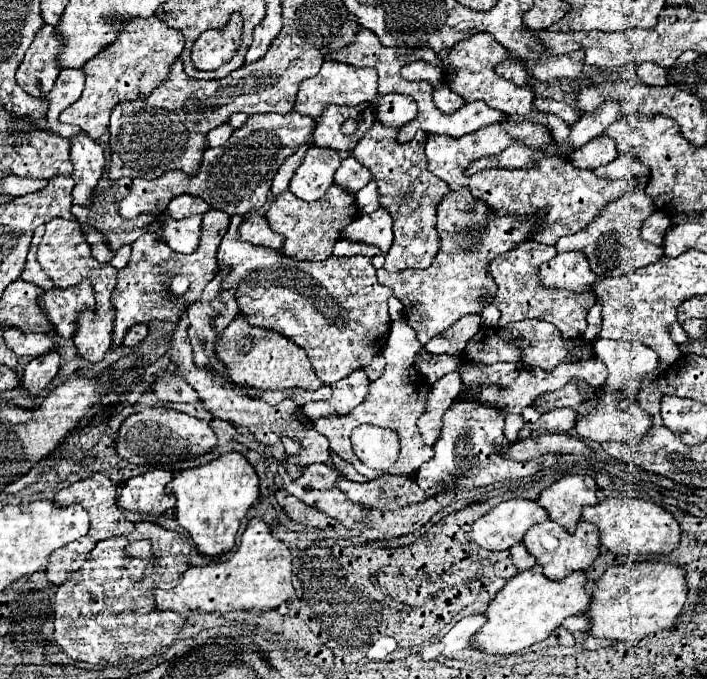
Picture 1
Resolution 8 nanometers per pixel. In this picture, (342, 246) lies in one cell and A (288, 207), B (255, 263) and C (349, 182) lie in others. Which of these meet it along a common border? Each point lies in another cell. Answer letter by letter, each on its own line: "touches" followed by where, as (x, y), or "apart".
A: touches (333, 246)
B: touches (351, 255)
C: apart

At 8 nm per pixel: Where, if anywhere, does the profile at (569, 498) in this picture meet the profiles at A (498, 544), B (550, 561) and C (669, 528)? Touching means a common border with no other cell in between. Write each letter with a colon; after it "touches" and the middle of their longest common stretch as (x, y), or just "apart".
A: touches (544, 509)
B: touches (563, 527)
C: touches (586, 506)

